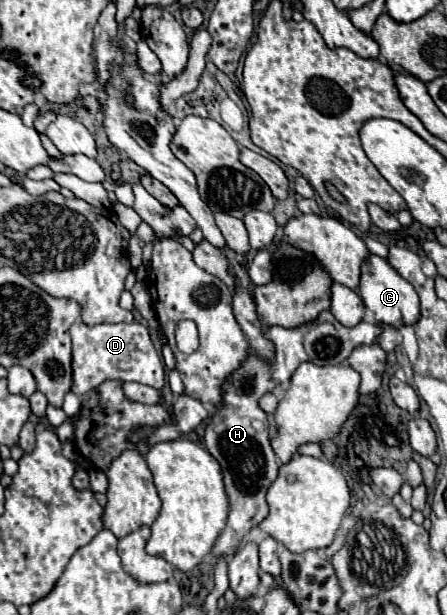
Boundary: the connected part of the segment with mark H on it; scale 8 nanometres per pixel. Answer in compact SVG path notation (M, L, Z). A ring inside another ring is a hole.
M323 317L317 321L285 329L285 327L269 327L265 331L267 339L275 343L275 363L259 363L259 357L255 357L253 351L249 351L249 357L245 363L233 373L231 383L225 385L225 397L223 405L217 409L217 413L211 417L211 423L205 429L205 449L221 463L223 479L225 479L225 491L229 495L229 519L225 531L219 535L211 555L215 559L235 555L239 547L243 545L243 539L249 535L253 527L257 527L269 513L265 495L271 483L277 479L279 465L275 461L275 453L271 449L271 425L259 407L261 395L273 391L283 381L291 379L293 371L303 361L311 361L315 365L337 365L345 363L351 351L357 345L369 345L375 343L377 335L381 333L379 325L369 325L367 321L361 321L357 327L341 327L335 323L325 323L329 327L323 327Z

